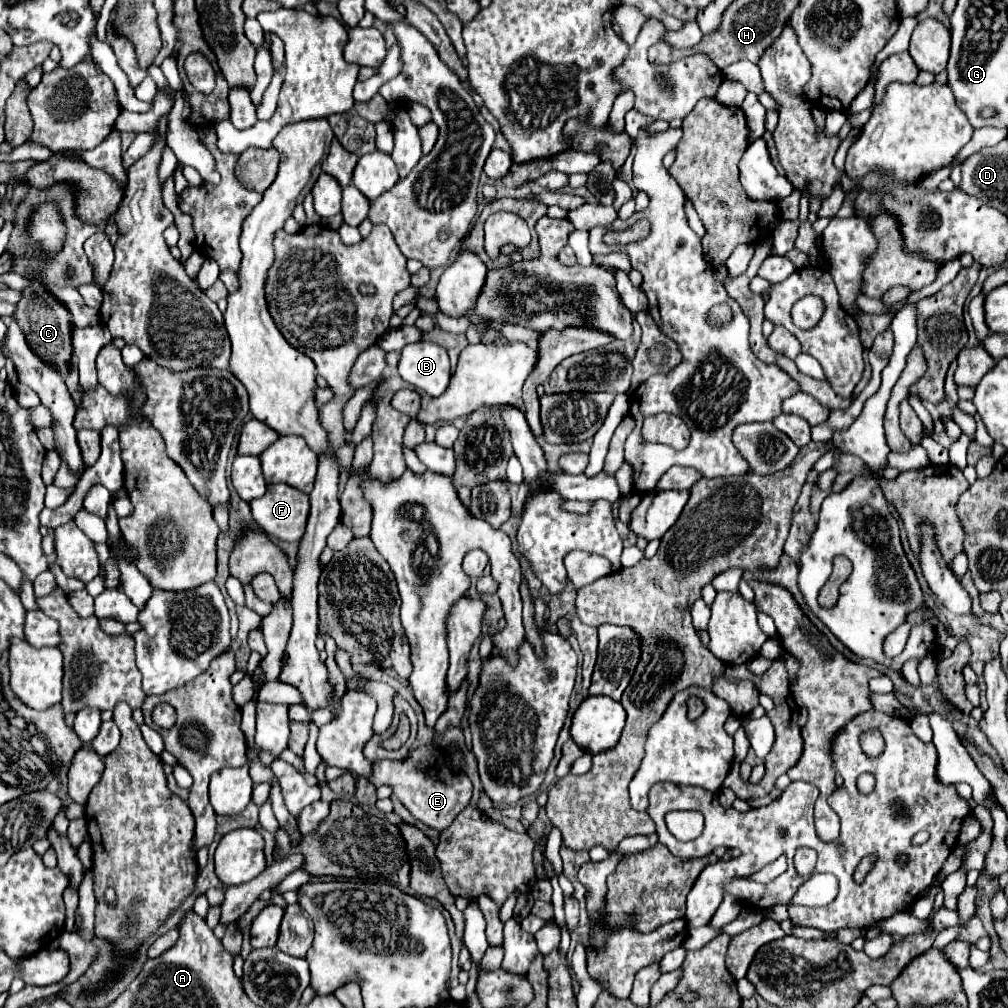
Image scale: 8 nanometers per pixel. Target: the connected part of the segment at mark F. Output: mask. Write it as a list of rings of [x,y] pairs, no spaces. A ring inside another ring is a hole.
[[[271,484],[265,496],[251,502],[251,512],[267,536],[299,542],[309,516],[309,496],[289,484]]]

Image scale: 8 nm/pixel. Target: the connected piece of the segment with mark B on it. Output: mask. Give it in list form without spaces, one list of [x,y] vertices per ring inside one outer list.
[[[433,342],[405,346],[399,360],[399,376],[429,396],[441,396],[451,380],[447,350]]]

